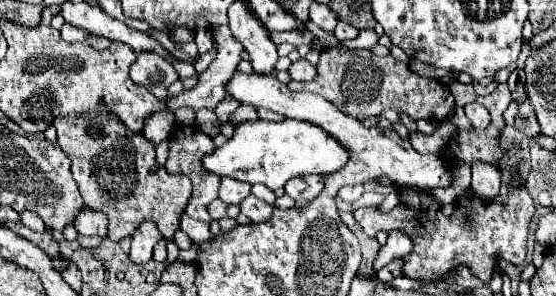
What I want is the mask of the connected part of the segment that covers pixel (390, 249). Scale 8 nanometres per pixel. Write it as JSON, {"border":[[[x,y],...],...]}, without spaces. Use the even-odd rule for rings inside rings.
{"border":[[[392,231],[388,235],[388,243],[376,253],[374,263],[372,263],[372,271],[380,271],[384,265],[388,265],[396,255],[406,255],[412,251],[412,239],[406,237],[402,231]]]}

